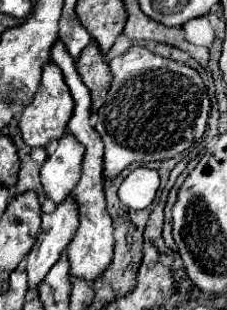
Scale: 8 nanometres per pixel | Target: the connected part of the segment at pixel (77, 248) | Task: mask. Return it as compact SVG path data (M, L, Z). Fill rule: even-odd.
M59 39L55 41L55 45L51 49L51 63L61 69L65 83L71 91L71 97L75 101L73 117L71 117L67 129L85 147L83 173L81 173L81 179L71 193L71 197L75 197L75 203L79 205L79 229L65 249L67 259L69 259L69 267L71 267L69 275L71 277L83 277L83 281L95 283L105 273L105 269L111 265L111 259L113 259L113 223L111 223L111 217L105 209L105 195L103 195L103 143L101 143L99 133L91 125L89 89L83 85L73 57L67 53L67 49L63 49L63 43Z

